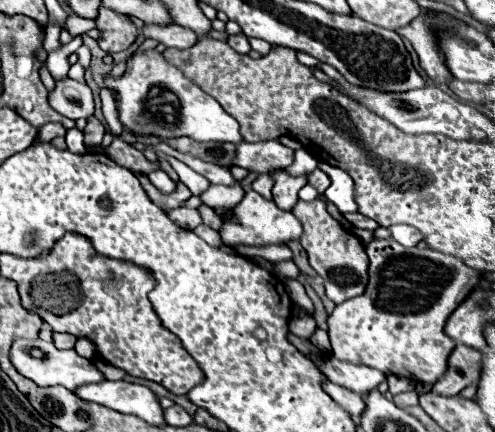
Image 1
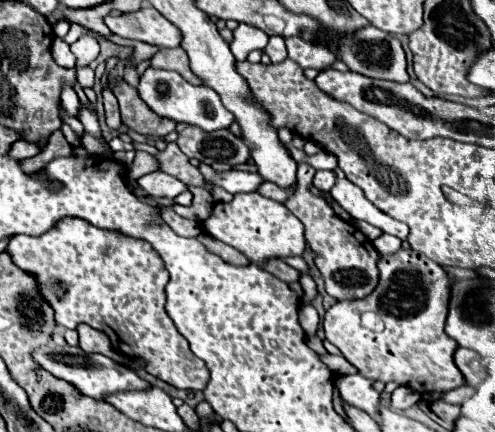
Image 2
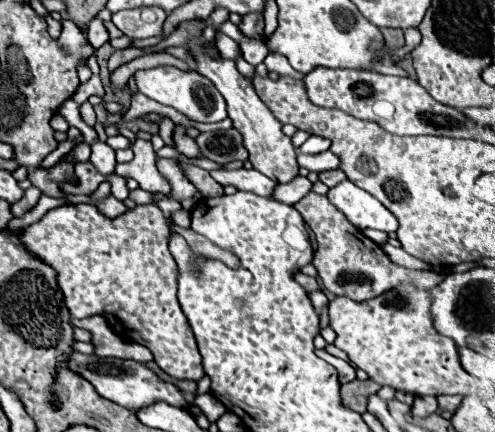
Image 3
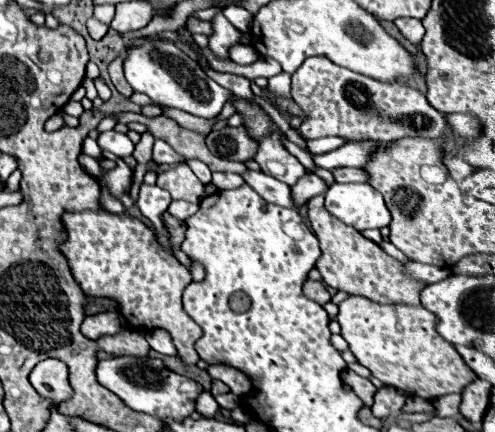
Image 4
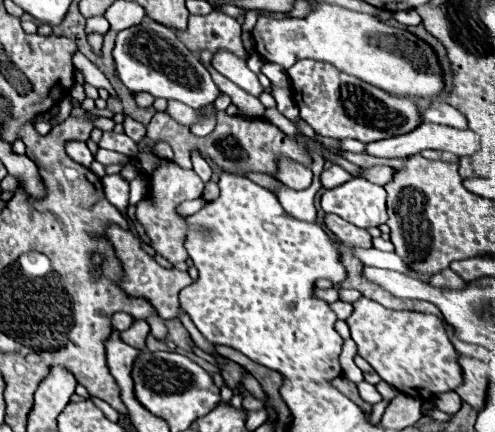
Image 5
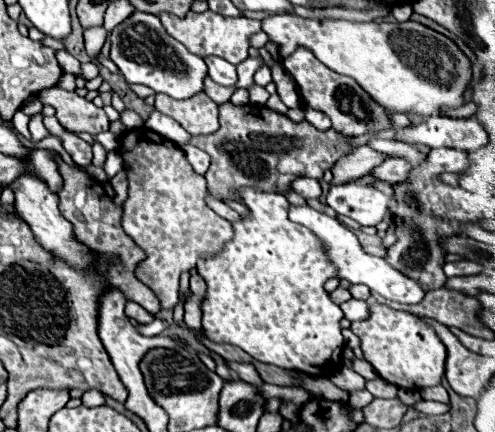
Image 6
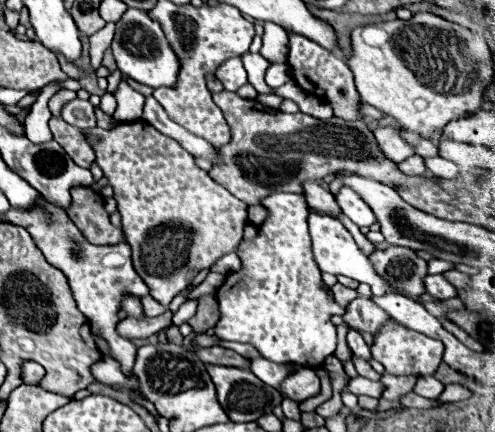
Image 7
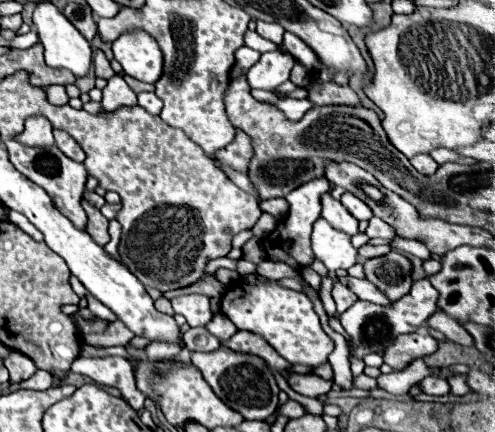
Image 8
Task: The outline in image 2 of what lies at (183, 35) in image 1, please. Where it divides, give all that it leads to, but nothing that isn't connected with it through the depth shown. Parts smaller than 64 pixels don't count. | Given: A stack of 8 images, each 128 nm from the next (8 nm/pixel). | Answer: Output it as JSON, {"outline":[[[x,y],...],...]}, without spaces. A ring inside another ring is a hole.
{"outline":[[[152,6],[140,8],[138,12],[122,14],[118,18],[104,16],[104,24],[122,38],[140,40],[160,48],[180,46],[180,30]]]}

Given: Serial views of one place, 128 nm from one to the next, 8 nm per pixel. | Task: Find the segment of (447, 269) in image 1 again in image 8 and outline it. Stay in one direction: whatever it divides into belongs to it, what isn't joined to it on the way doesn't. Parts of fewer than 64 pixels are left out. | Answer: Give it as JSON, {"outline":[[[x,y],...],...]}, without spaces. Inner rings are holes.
{"outline":[[[402,334],[398,336],[382,354],[382,360],[392,366],[394,372],[400,372],[410,366],[416,358],[426,358],[438,350],[438,342],[430,334]]]}

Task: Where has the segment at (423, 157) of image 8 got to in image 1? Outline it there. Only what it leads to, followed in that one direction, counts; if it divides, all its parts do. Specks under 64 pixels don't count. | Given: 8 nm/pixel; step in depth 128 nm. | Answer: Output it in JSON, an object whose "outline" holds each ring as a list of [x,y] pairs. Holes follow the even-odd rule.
{"outline":[[[316,168],[314,172],[310,172],[306,180],[308,180],[308,184],[310,184],[310,186],[314,186],[320,194],[324,194],[324,192],[326,192],[326,188],[328,188],[328,184],[330,184],[328,176],[326,176],[324,172],[320,172],[318,168]]]}

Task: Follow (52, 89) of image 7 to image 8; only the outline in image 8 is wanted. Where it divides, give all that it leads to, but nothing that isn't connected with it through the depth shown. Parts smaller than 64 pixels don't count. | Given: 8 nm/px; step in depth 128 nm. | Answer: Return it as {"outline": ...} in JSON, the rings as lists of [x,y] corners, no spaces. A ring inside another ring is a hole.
{"outline":[[[40,114],[28,116],[26,128],[20,136],[16,136],[16,140],[22,142],[22,144],[32,144],[32,146],[52,146],[54,136],[52,136],[50,120],[40,116]]]}

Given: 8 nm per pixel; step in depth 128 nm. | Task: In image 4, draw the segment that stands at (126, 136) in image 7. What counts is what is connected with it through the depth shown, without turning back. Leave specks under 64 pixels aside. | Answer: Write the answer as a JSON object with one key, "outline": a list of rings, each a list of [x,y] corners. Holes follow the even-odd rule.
{"outline":[[[178,164],[166,172],[158,174],[160,188],[172,194],[172,200],[186,200],[198,204],[204,198],[204,184],[196,178],[188,164]]]}

